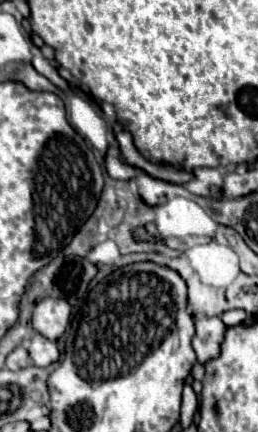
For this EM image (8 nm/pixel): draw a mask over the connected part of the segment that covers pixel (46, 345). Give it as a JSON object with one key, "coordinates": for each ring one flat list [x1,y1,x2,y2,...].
{"coordinates":[[35,334,29,342,29,356,35,366,49,366,59,358,59,350,53,342,43,338,41,334]]}

